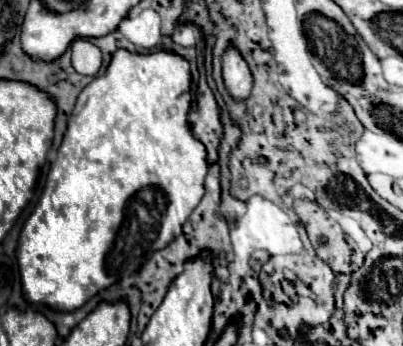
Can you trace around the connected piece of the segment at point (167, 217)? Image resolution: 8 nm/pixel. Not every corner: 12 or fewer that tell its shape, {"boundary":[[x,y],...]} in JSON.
{"boundary":[[113,54],[17,260],[75,310],[181,234],[207,150],[189,60]]}

